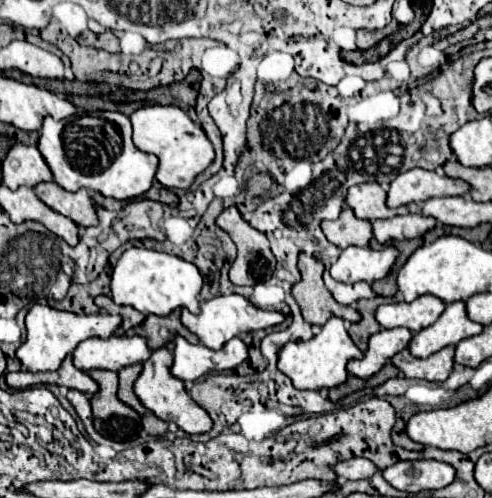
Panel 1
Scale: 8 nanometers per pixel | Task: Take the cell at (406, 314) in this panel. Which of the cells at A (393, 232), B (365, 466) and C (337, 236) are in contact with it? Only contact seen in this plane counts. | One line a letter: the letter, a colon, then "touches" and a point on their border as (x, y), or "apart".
A: apart
B: apart
C: apart

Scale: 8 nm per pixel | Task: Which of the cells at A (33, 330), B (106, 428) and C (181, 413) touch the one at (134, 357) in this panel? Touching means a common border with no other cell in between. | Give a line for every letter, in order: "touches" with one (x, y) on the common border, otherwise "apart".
A: touches (91, 337)
B: touches (103, 369)
C: touches (147, 358)

